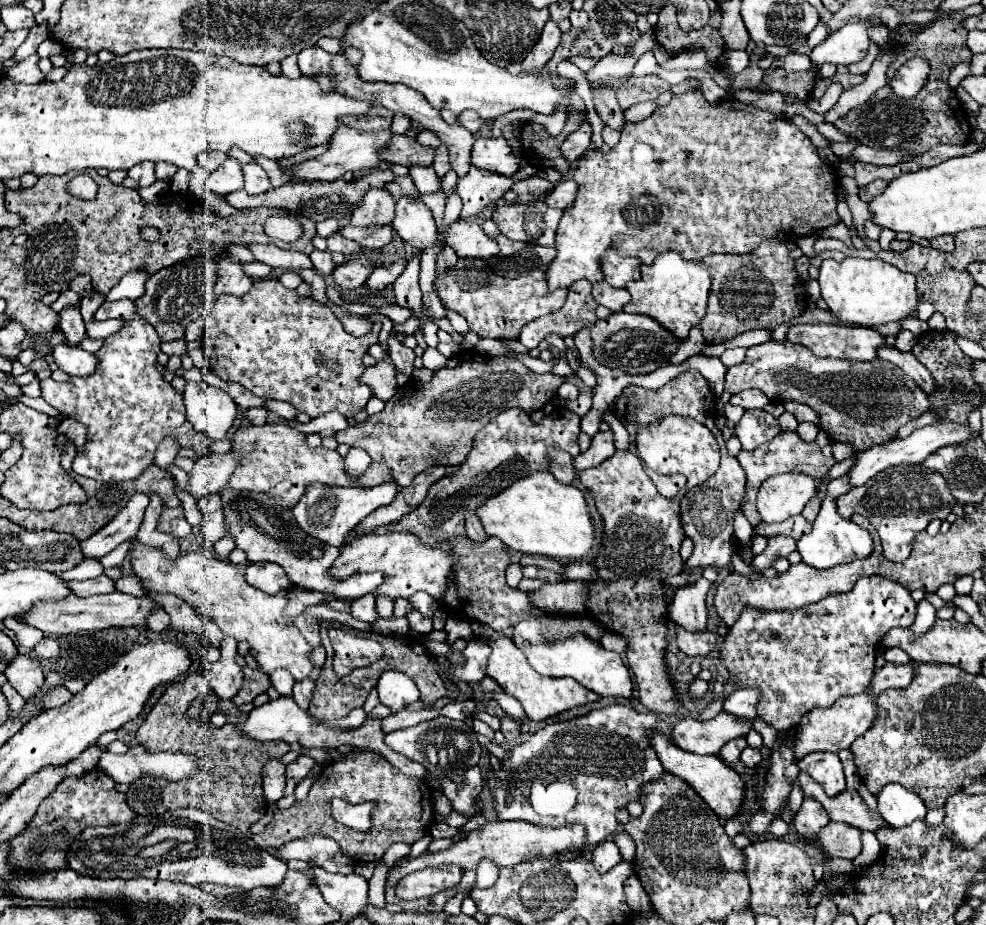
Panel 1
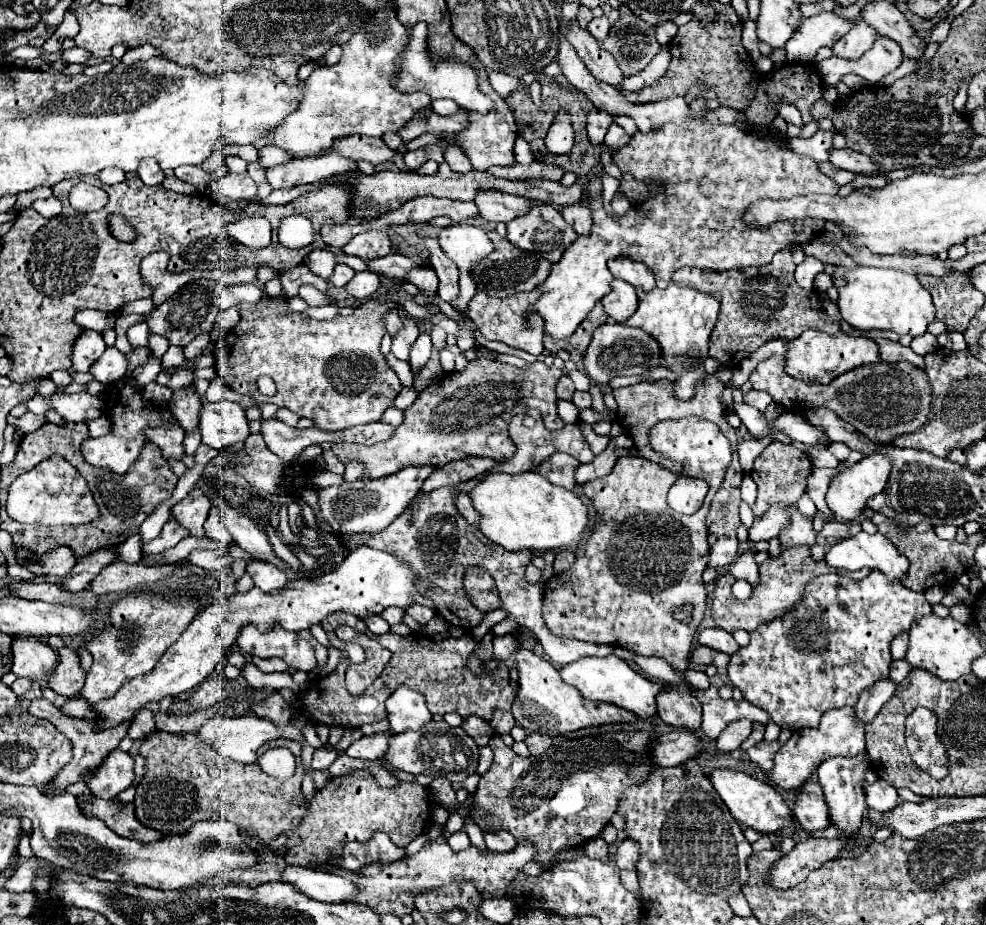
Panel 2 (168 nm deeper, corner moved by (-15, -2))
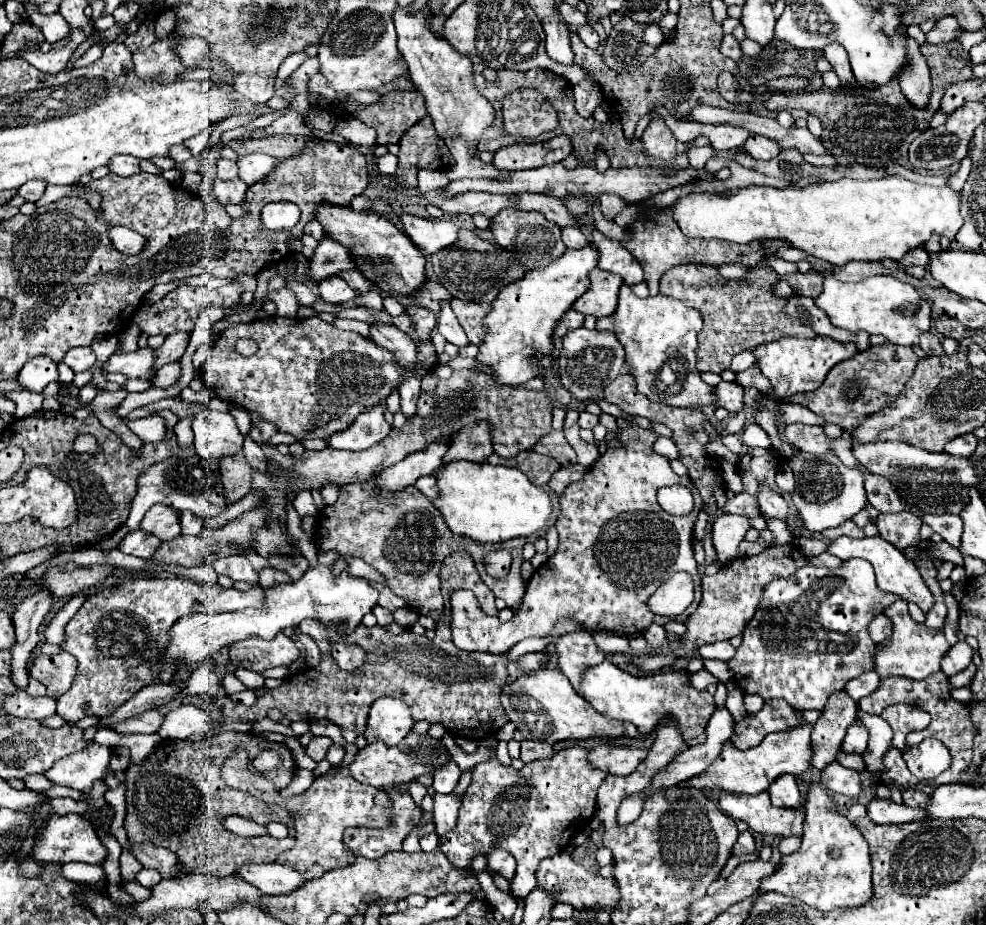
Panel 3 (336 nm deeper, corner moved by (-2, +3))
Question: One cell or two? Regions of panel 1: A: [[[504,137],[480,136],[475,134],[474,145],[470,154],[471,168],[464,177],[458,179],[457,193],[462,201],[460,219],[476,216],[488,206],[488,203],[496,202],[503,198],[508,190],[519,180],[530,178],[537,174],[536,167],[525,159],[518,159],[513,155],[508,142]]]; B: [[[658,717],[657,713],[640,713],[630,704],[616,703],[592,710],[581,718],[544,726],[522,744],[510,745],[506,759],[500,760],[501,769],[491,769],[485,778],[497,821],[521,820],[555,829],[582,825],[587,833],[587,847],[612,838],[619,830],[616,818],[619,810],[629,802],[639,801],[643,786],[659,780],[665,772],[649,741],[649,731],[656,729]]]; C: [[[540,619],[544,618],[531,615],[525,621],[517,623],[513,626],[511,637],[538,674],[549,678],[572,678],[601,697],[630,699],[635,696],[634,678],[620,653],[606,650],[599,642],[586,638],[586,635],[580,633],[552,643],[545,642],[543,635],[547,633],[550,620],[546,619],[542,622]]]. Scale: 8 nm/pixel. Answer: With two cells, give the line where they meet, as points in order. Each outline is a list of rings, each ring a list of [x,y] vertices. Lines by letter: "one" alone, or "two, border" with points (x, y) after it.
A: two, border (521, 159), (511, 176), (471, 165)
B: one
C: one

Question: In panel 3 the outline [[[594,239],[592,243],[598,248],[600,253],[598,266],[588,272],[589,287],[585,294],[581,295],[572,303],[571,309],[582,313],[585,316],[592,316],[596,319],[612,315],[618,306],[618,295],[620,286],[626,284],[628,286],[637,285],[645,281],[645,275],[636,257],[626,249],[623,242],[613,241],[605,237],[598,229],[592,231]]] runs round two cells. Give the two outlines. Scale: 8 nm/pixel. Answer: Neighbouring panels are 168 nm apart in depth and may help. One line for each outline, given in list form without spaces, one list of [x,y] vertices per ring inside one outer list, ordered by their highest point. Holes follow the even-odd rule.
[[[595,228],[592,231],[592,235],[594,235],[592,243],[594,243],[600,253],[598,268],[619,275],[623,279],[624,284],[628,286],[634,286],[645,281],[642,265],[626,249],[623,242],[608,239]]]
[[[598,267],[588,272],[588,279],[588,290],[572,303],[571,309],[596,319],[612,315],[618,306],[618,295],[620,286],[624,284],[623,279]]]

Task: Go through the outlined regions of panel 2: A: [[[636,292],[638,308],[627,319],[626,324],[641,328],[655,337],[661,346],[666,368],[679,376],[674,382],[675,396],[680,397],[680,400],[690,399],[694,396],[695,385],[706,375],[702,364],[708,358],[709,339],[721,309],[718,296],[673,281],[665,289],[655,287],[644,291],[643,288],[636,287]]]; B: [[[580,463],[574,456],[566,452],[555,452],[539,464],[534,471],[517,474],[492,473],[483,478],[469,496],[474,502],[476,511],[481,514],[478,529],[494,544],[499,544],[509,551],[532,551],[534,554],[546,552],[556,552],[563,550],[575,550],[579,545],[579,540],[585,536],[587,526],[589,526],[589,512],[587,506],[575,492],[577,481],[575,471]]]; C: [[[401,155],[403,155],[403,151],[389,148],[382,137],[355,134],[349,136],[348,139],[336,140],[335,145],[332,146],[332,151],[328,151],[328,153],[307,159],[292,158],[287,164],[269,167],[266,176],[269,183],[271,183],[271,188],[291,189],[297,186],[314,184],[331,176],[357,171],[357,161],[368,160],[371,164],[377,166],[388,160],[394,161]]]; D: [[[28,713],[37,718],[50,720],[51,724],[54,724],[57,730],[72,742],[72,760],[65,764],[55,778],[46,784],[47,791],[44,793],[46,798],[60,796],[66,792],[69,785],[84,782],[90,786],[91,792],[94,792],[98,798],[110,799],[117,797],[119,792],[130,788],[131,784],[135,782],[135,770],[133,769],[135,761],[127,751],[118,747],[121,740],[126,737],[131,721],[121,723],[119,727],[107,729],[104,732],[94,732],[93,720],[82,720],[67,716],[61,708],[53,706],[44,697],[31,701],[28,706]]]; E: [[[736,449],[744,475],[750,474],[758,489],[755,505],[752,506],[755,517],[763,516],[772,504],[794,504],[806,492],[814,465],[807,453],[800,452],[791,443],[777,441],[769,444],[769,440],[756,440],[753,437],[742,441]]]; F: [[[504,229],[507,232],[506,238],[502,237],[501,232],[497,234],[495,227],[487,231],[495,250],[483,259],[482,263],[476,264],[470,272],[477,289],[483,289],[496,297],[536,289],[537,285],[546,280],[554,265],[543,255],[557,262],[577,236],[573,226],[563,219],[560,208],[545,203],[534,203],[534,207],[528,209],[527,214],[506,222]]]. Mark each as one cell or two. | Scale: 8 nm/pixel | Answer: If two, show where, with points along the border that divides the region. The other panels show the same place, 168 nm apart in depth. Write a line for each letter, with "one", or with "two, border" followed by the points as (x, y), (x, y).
A: one
B: two, border (534, 471), (537, 471), (552, 483), (562, 485), (571, 490)
C: two, border (332, 151), (343, 152), (358, 160)
D: two, border (118, 747), (115, 747), (84, 781)
E: two, border (769, 444), (754, 460), (750, 473)
F: two, border (506, 238), (525, 250), (539, 252), (542, 255)

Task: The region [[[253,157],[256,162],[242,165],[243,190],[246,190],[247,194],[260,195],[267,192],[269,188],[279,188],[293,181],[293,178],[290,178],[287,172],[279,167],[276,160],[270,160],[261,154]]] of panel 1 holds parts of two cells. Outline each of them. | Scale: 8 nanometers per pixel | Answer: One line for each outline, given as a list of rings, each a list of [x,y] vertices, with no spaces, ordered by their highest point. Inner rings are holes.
[[[261,154],[254,155],[253,157],[257,164],[260,164],[260,166],[266,170],[273,188],[279,188],[280,186],[284,186],[284,184],[293,181],[293,178],[290,178],[287,172],[279,167],[276,160],[270,160]]]
[[[250,162],[242,165],[242,174],[244,175],[244,187],[247,194],[260,195],[272,188],[269,176],[257,162]]]

